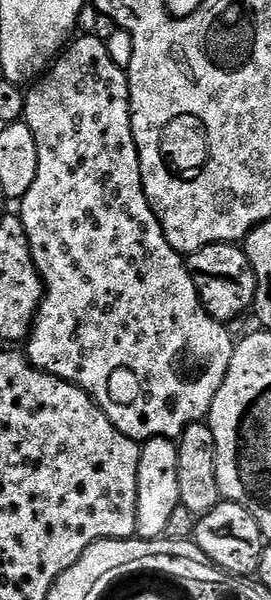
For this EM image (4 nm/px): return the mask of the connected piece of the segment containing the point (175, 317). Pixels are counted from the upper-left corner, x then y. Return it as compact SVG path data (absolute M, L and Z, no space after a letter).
M83 34L78 38L68 43L45 75L34 81L25 92L27 101L23 120L36 136L37 176L33 186L29 187L29 192L23 196L21 201L23 209L18 209L17 215L23 222L35 268L45 285L39 313L36 314L35 322L25 341L25 355L37 370L48 372L50 376L56 376L70 384L76 384L82 392L88 392L92 400L113 422L113 426L121 430L121 434L140 442L158 436L164 436L166 440L178 441L189 425L206 421L210 417L211 403L213 398L217 398L217 390L221 390L221 382L225 382L229 362L235 353L236 341L231 340L230 334L227 333L228 325L224 321L214 320L205 310L197 294L197 286L193 282L191 272L187 269L186 259L173 246L169 246L161 230L161 222L153 214L149 206L149 198L145 198L145 190L141 182L141 162L131 129L131 99L125 69L117 66L117 62L113 62L106 40L97 38L93 34Z

